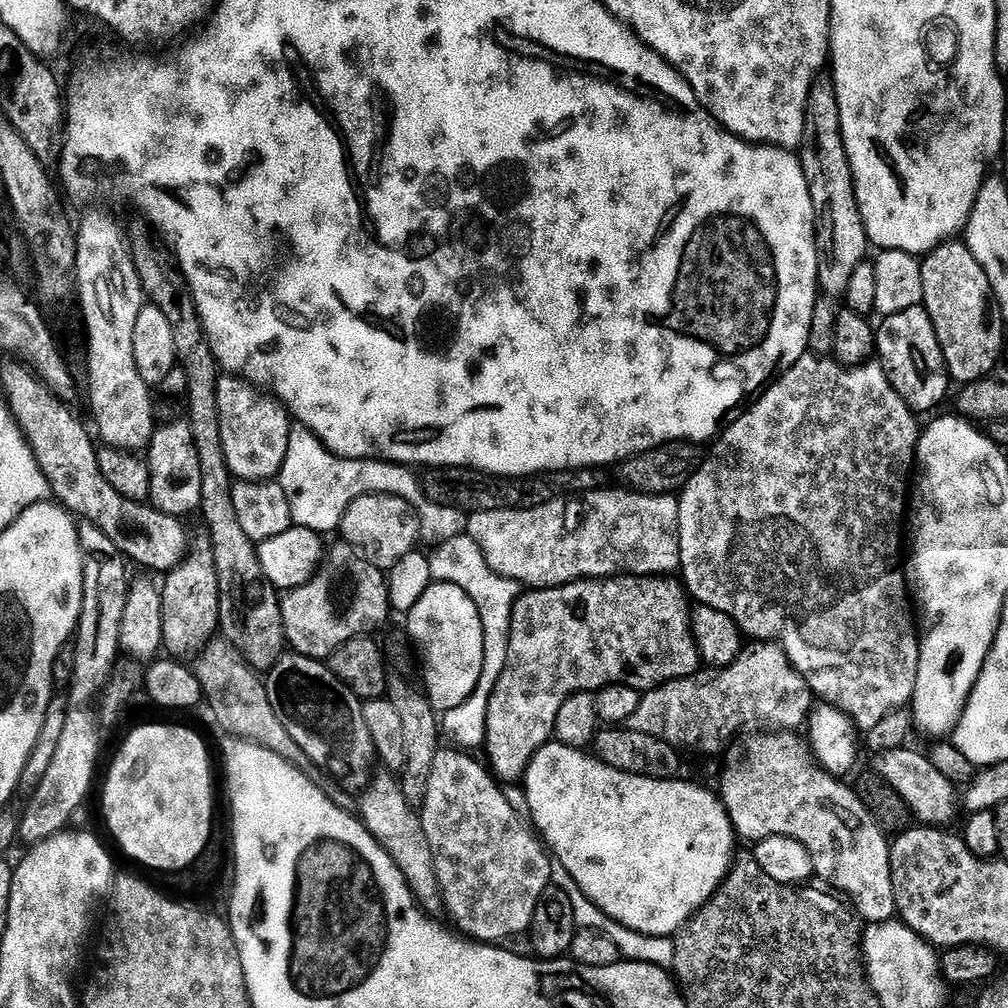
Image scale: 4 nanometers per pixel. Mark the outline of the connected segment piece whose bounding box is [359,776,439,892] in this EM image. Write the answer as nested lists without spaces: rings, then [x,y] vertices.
[[[390,776],[378,777],[370,794],[366,795],[360,804],[359,815],[367,829],[390,852],[396,865],[402,869],[404,877],[415,892],[422,890],[439,889],[435,860],[432,857],[432,848],[428,846],[425,838],[424,827],[421,825],[419,813],[413,808],[406,798],[407,793],[401,783]]]

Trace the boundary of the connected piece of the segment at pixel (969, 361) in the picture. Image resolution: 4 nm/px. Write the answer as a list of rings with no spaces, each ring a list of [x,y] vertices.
[[[956,238],[927,253],[920,269],[924,291],[922,306],[936,327],[949,377],[960,386],[991,377],[1004,352],[1006,318],[1000,312],[1000,303],[990,286],[990,278],[986,278],[986,270],[982,270],[967,243]]]

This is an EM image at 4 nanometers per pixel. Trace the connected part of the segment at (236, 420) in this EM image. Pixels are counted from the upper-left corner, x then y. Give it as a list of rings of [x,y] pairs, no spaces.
[[[224,374],[217,379],[216,397],[220,415],[222,450],[226,454],[228,471],[237,481],[275,481],[287,458],[288,447],[294,441],[292,434],[294,420],[287,407],[275,395],[261,390],[251,382],[248,390],[248,383],[247,379],[236,374]]]

